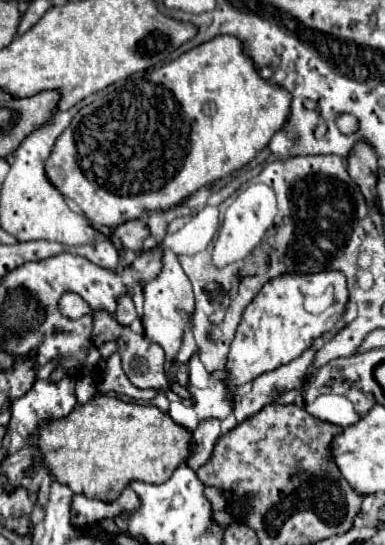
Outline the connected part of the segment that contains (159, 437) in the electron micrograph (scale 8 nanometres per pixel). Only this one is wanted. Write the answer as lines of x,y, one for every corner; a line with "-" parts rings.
98,395
84,405
78,405
68,417
50,419
38,427
38,433
36,433
38,453
32,459
28,475
32,477
44,461
46,471
58,483
68,485
74,493
84,495
88,499
100,499
110,503
110,501
116,501
122,489
134,479
144,483
164,483
174,473
174,469
188,459
192,449
190,437
192,433
176,425
168,413
162,413
154,405
126,403
116,397

